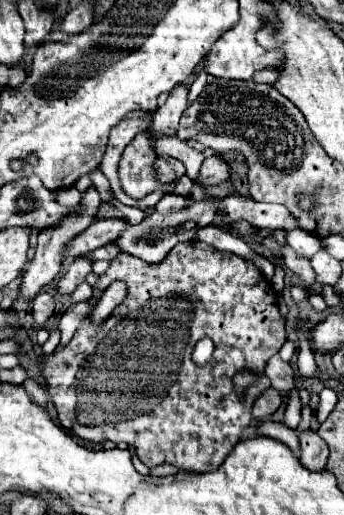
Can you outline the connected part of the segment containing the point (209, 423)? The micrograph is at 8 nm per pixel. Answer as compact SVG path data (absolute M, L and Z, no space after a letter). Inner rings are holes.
M179 242L179 246L175 246L163 262L159 262L159 266L151 266L131 254L119 254L93 286L93 294L97 296L113 280L123 280L127 284L127 298L113 314L121 318L163 322L163 326L117 326L117 334L129 342L99 342L95 336L99 328L85 322L63 350L55 350L47 356L43 360L43 376L59 412L57 422L91 442L111 440L133 444L139 460L149 468L171 464L183 472L215 470L241 440L243 430L251 424L253 402L271 388L271 380L263 376L263 370L267 360L275 356L287 340L285 318L279 312L271 282L263 278L253 262L215 250L203 242ZM205 336L215 342L215 352L203 368L197 368L191 362L191 352L197 340ZM245 366L255 370L259 380L247 390L247 398L241 400L233 392L233 376ZM133 410L145 418L129 418Z

